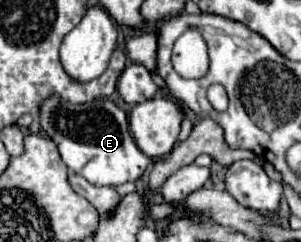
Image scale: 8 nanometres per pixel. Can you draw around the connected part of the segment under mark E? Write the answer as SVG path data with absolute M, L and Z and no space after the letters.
M52 95L42 103L38 119L44 133L56 141L68 169L98 187L138 181L150 163L150 159L138 151L134 139L130 137L126 113L110 99L94 99L90 103L72 105L58 99L58 95Z

